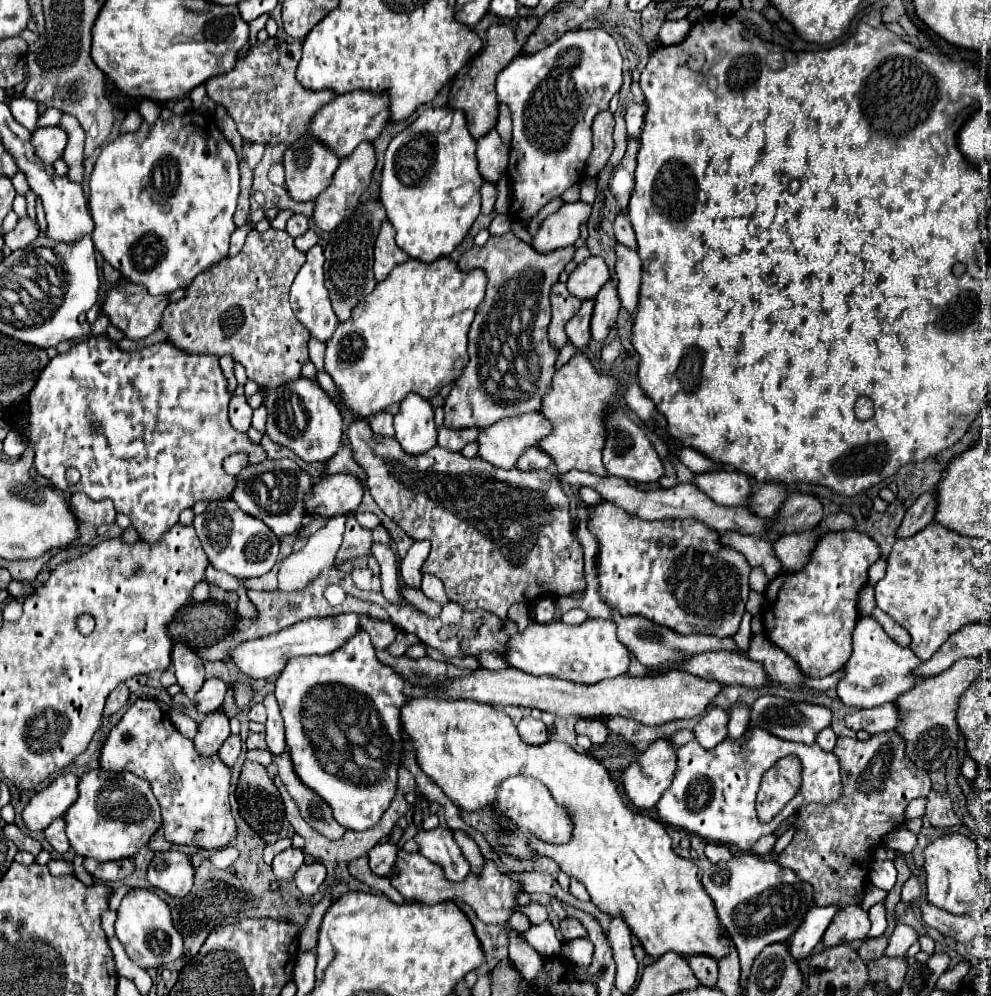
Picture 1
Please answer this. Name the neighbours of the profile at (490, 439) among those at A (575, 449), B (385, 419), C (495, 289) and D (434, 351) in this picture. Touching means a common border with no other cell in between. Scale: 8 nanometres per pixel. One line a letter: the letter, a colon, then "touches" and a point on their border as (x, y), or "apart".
A: touches (550, 425)
B: apart
C: touches (508, 417)
D: apart

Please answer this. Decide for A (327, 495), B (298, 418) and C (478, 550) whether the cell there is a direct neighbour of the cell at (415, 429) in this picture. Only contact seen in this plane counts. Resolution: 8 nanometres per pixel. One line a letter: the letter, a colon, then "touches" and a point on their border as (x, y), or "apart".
A: apart
B: apart
C: touches (412, 454)

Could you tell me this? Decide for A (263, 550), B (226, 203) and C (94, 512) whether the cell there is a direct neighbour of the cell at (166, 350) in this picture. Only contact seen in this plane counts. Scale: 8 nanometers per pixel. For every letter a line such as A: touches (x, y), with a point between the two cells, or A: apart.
A: touches (220, 498)
B: apart
C: touches (97, 499)

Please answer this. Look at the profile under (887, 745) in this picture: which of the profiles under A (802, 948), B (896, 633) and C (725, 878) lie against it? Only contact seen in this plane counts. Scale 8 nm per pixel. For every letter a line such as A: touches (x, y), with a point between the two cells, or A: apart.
A: touches (826, 906)
B: apart
C: touches (799, 878)

